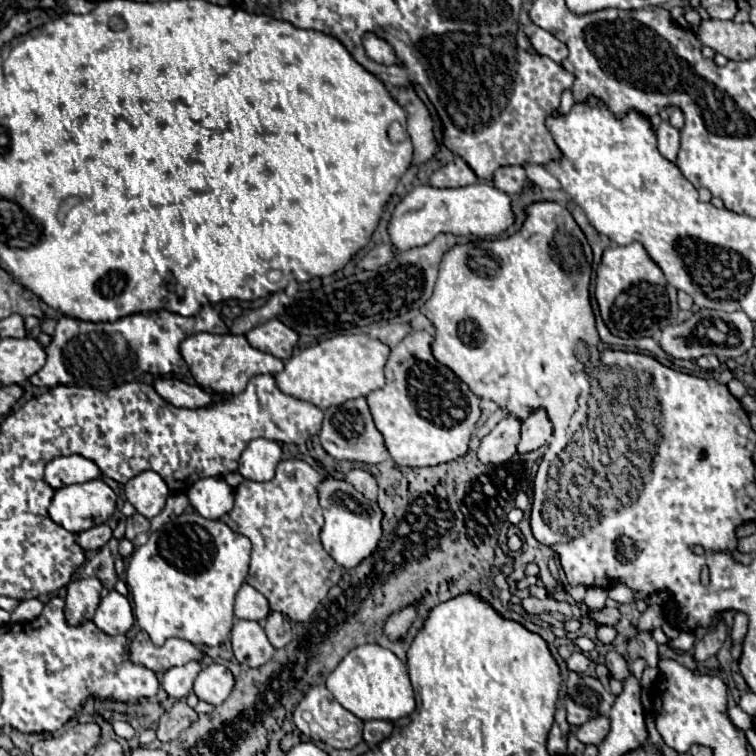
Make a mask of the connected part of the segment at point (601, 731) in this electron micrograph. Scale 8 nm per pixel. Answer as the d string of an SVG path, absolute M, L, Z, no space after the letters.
M597 716L593 720L589 720L587 724L579 726L575 730L575 736L583 742L583 744L599 744L603 742L603 738L609 734L609 718L607 716Z

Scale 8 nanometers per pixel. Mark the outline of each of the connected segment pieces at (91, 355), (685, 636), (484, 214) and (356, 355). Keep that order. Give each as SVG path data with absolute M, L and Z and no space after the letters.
M211 304L209 308L203 308L201 314L197 316L181 316L169 310L157 310L155 314L133 314L133 316L125 316L117 322L85 322L85 320L77 320L77 318L69 318L63 316L57 322L55 334L53 334L53 342L45 348L47 352L47 362L45 366L33 374L29 378L29 382L33 386L45 386L45 388L53 388L59 384L65 386L91 386L91 388L99 388L99 390L109 390L113 386L121 386L125 382L135 382L145 374L151 374L153 378L161 376L165 370L169 372L179 372L185 374L187 366L181 360L179 354L179 344L189 338L191 334L197 332L215 332L215 334L227 334L227 326L221 320L221 306Z
M682 631L679 636L669 642L669 645L681 645L681 651L688 652L694 645L696 637L693 633Z
M471 184L453 190L439 190L433 186L415 186L397 206L391 216L389 236L393 246L403 252L417 246L425 246L437 234L455 234L455 236L499 236L509 226L515 224L515 212L511 198L493 184Z
M342 332L333 337L319 340L305 350L297 352L285 362L283 372L275 376L281 392L299 400L311 402L321 410L339 406L347 400L367 396L369 392L385 386L383 368L389 358L389 346L371 338L369 334Z

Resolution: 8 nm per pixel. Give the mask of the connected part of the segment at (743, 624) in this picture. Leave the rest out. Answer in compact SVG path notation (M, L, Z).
M741 612L735 614L735 624L733 624L731 634L729 634L731 646L737 646L739 642L743 642L743 638L745 638L745 634L747 634L747 622L749 622L749 620L747 620L745 614L741 614Z

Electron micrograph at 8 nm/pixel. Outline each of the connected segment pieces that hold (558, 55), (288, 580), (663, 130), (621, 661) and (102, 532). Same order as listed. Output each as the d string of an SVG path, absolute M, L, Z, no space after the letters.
M537 28L535 30L535 34L531 36L531 44L533 44L533 48L539 54L549 56L557 64L561 64L567 58L567 46L563 42L559 42L551 32L547 32L543 28Z
M299 458L281 460L277 464L273 480L269 482L243 480L235 488L235 506L229 512L229 520L227 520L227 526L233 532L247 536L253 544L247 584L251 584L269 600L273 612L281 612L293 622L307 622L307 618L311 618L317 604L341 578L341 568L323 550L319 538L319 530L323 528L323 510L319 506L319 482L323 482L323 478L325 476L319 470L315 470L313 466L309 466Z
M661 122L661 126L657 128L657 148L669 162L677 160L679 130L675 130L669 122Z
M607 652L607 668L609 668L609 672L611 672L611 676L615 678L615 680L625 680L625 678L629 678L629 664L627 664L627 660L621 656L621 654L617 654L617 652Z
M103 524L103 526L93 526L91 530L85 530L85 532L81 532L79 536L77 536L77 542L79 542L79 546L83 548L83 550L99 550L99 548L103 548L109 540L111 540L111 536L113 536L113 530L107 526L107 524Z

